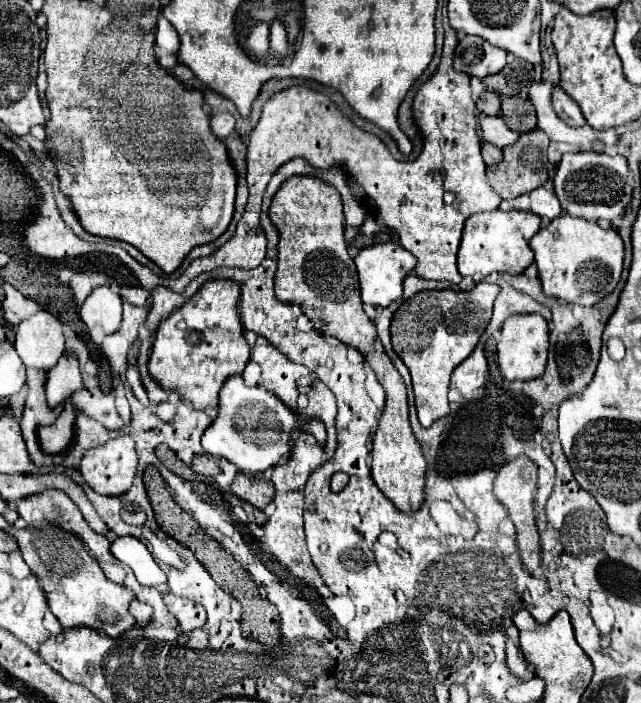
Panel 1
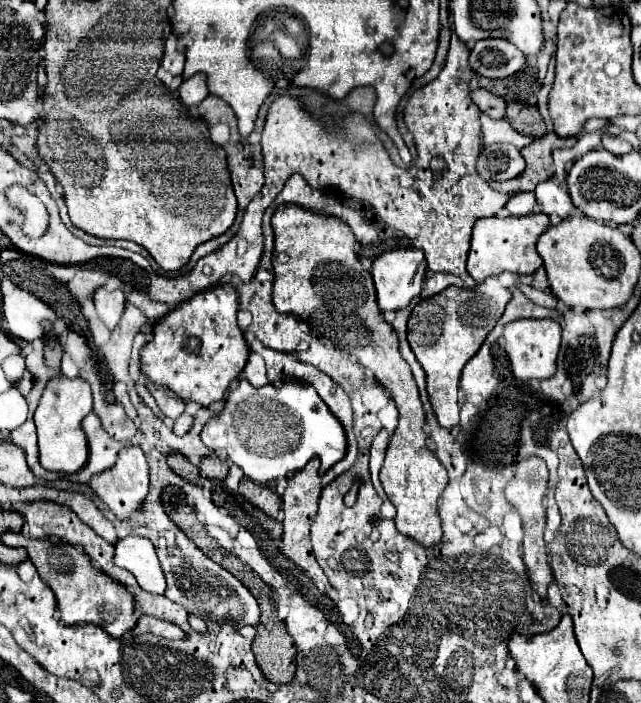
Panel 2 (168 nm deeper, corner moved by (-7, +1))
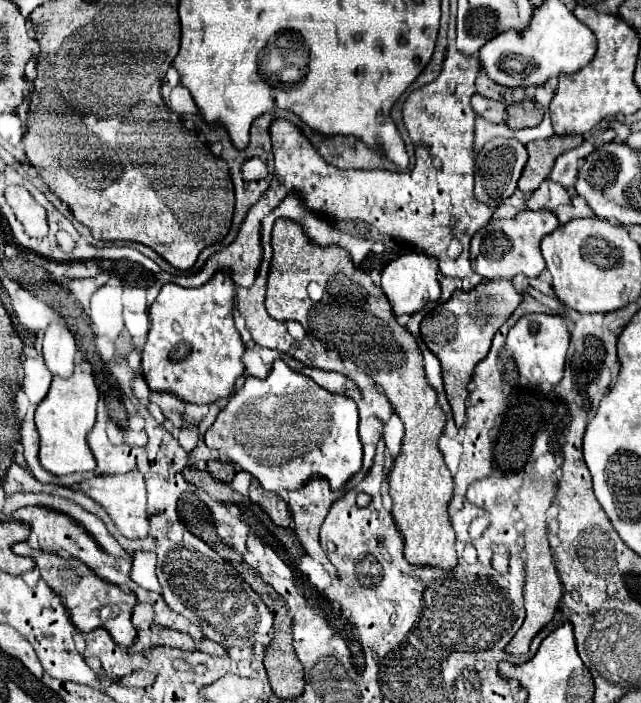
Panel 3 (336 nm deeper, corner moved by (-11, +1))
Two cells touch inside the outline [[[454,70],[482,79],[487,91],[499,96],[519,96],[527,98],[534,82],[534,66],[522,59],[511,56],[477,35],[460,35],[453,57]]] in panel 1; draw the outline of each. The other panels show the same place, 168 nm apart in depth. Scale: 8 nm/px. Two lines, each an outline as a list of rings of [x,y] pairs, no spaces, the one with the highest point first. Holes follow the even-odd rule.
[[[460,35],[453,57],[454,70],[480,79],[498,73],[510,54],[477,35]]]
[[[509,56],[506,64],[498,73],[482,79],[487,91],[499,96],[519,96],[527,98],[534,82],[534,66],[516,57]]]

